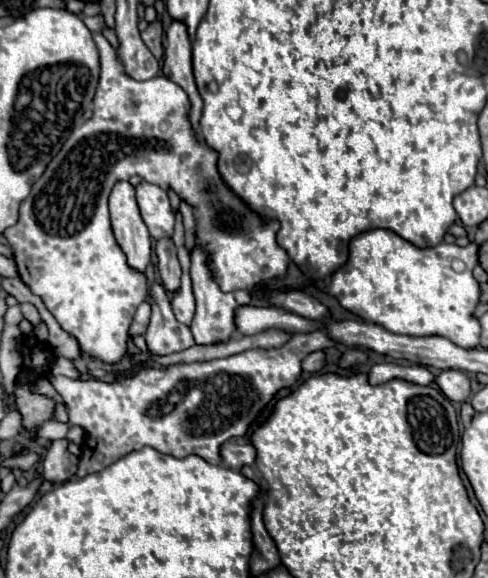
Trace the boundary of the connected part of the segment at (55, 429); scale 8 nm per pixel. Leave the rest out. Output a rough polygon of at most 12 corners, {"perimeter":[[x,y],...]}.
{"perimeter":[[50,420],[42,426],[40,436],[60,440],[66,424]]}

